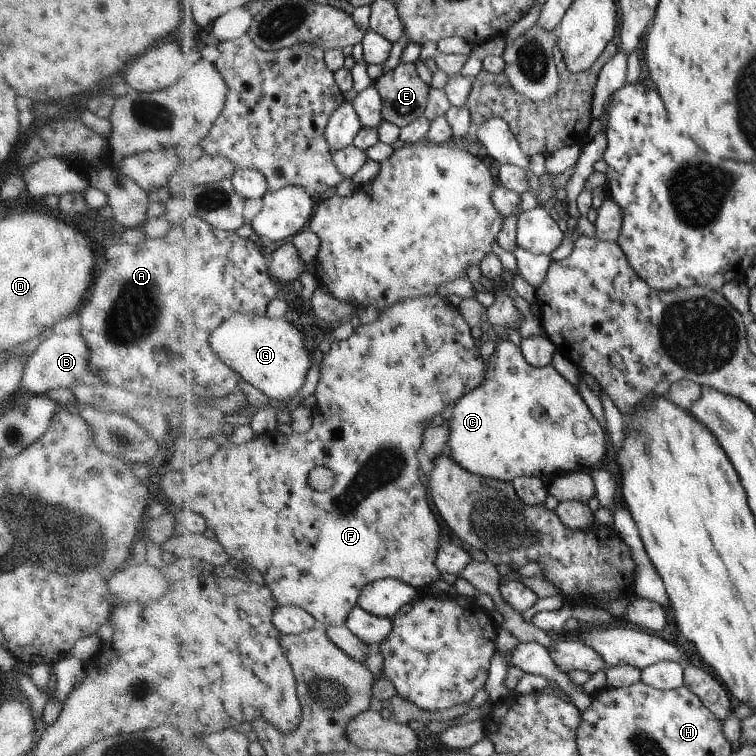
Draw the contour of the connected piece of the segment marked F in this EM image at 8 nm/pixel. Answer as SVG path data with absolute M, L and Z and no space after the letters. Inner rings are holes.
M434 294L434 296L420 296L420 298L404 298L404 300L400 300L398 304L394 304L394 306L390 306L390 308L386 308L382 312L382 316L380 316L380 320L378 322L370 322L370 324L363 324L361 322L355 325L354 334L347 340L334 340L334 343L331 344L331 349L329 353L325 354L323 358L323 363L321 364L321 379L319 380L319 386L315 395L317 396L318 403L316 404L316 422L313 427L313 431L311 433L302 434L292 433L292 434L283 434L279 432L260 435L253 441L250 441L246 444L232 444L228 443L220 448L219 452L216 452L212 458L208 458L206 461L200 462L197 466L194 466L192 469L189 467L185 467L184 469L175 470L168 466L168 470L166 470L166 474L164 474L164 478L162 478L162 482L160 482L160 486L162 486L162 494L164 494L164 498L166 500L162 500L162 504L168 506L170 504L170 508L173 511L193 511L201 516L206 518L208 527L213 536L215 536L219 542L224 546L226 555L228 559L235 562L241 562L245 566L250 566L251 568L257 569L262 573L265 578L266 584L270 586L273 590L274 596L277 598L277 602L281 606L298 606L308 610L320 623L321 626L345 626L350 619L350 614L354 611L354 608L359 606L359 600L362 595L362 592L365 591L370 584L377 582L381 579L386 578L396 578L402 581L405 581L407 584L414 586L418 590L425 590L426 588L430 589L431 586L440 578L440 571L437 568L436 560L437 560L437 551L438 551L438 536L440 536L440 526L438 526L438 520L436 520L436 516L434 516L434 510L430 508L430 496L428 496L428 488L426 488L426 482L422 480L422 466L420 466L420 460L418 460L418 451L422 448L422 444L424 444L424 431L428 427L428 424L431 419L433 419L437 415L446 415L449 411L447 407L455 404L462 396L468 394L468 392L472 392L472 390L478 388L484 379L486 378L486 364L488 362L484 360L480 356L479 352L479 335L472 331L471 327L466 324L466 320L460 315L459 309L456 306L450 304L449 300L446 298L441 298L438 294ZM316 466L330 466L334 472L336 472L336 476L338 476L338 482L336 482L336 486L332 488L332 490L328 490L327 492L318 492L312 484L310 484L310 474L314 472L314 468Z

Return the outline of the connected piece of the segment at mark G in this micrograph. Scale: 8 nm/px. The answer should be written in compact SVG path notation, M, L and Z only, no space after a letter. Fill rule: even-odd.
M241 312L212 334L210 344L214 351L242 374L243 379L262 390L270 399L292 400L300 394L312 368L313 355L308 353L302 332L284 318L258 316Z

